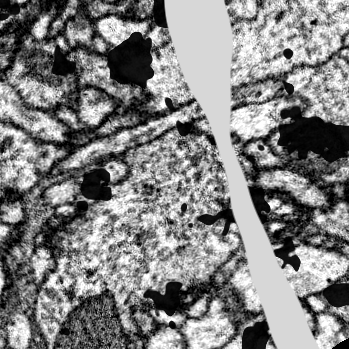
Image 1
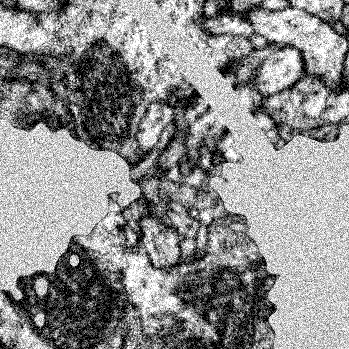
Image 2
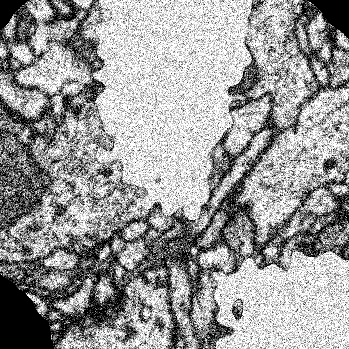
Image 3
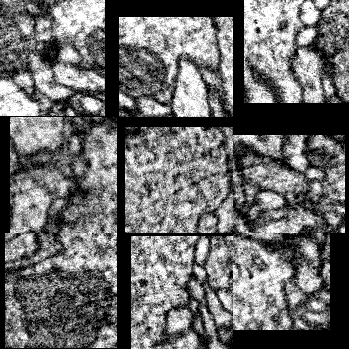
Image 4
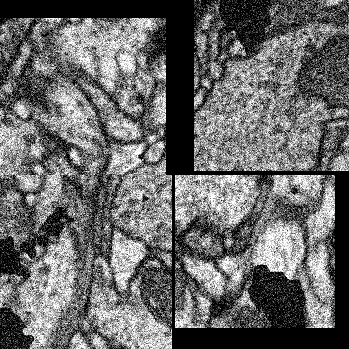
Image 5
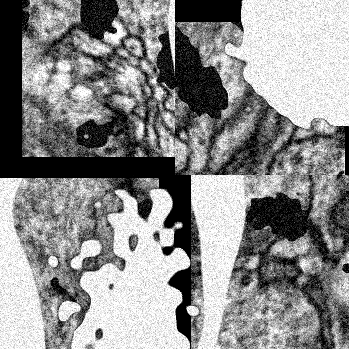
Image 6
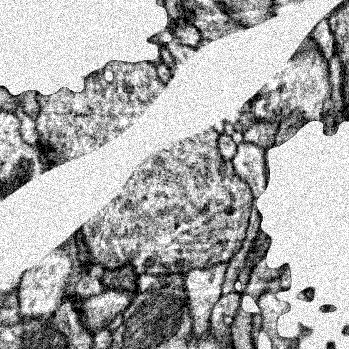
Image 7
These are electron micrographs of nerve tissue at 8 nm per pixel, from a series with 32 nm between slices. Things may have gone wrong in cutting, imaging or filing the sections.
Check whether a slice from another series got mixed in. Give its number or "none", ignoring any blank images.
2

